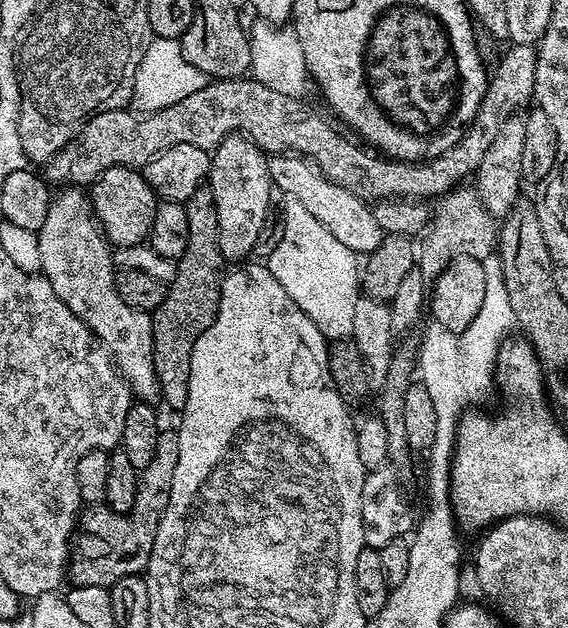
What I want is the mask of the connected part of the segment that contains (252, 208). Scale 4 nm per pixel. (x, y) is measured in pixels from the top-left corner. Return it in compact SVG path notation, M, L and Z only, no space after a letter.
M244 134L227 136L211 153L210 187L220 227L220 253L225 261L247 261L258 242L258 230L262 230L262 222L266 222L270 190L274 185L268 175L269 157L263 154L261 145Z

